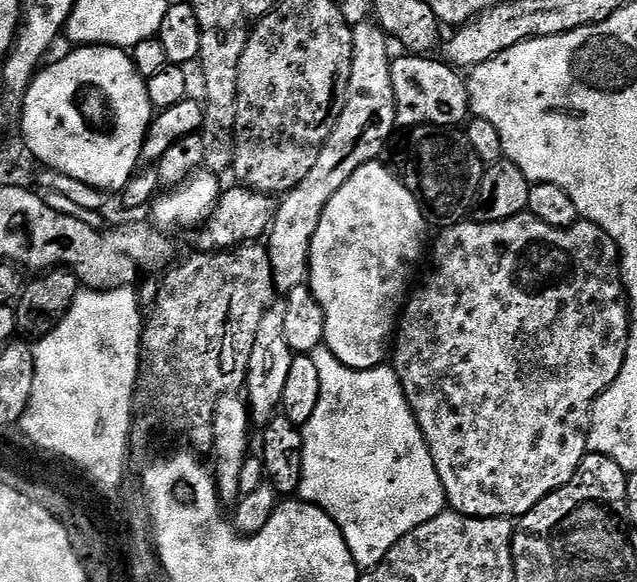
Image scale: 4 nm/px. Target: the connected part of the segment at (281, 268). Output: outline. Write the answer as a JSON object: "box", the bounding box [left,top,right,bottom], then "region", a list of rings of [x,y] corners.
{"box":[264,23,399,294],"region":[[[377,23],[353,25],[354,37],[352,38],[352,78],[348,78],[348,98],[344,102],[344,110],[340,110],[340,118],[336,118],[336,126],[332,126],[332,134],[328,134],[328,142],[320,150],[320,158],[312,165],[312,171],[300,181],[291,192],[285,193],[277,201],[274,210],[274,221],[270,224],[268,239],[264,247],[270,255],[270,265],[274,271],[274,287],[279,293],[289,294],[297,288],[307,287],[310,279],[310,243],[316,238],[316,226],[320,226],[320,218],[324,218],[324,210],[336,190],[360,170],[360,166],[375,163],[382,152],[382,147],[390,140],[394,127],[399,123],[396,118],[396,102],[392,90],[392,70],[390,62],[391,41],[385,32],[378,27]]]}

